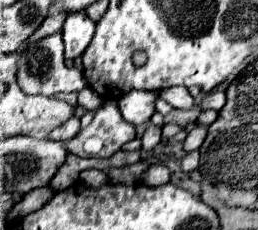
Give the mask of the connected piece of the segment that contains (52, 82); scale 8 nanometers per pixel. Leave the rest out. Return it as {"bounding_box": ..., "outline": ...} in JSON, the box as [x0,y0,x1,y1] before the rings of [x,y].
{"bounding_box":[17,32,87,96],"outline":[[[55,32],[47,38],[31,42],[25,50],[19,52],[19,56],[17,56],[17,82],[19,82],[21,90],[25,90],[25,94],[45,94],[45,96],[53,96],[57,93],[79,93],[87,86],[81,70],[65,66],[61,32]]]}

